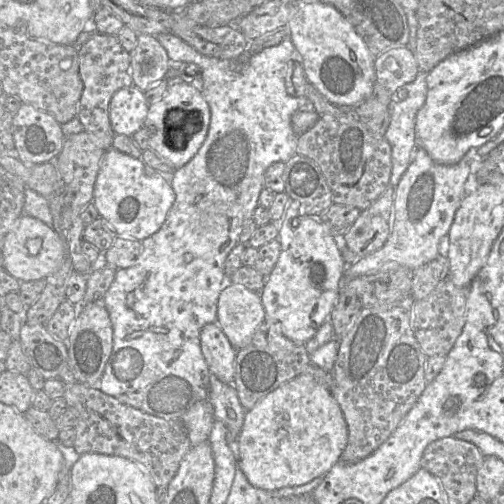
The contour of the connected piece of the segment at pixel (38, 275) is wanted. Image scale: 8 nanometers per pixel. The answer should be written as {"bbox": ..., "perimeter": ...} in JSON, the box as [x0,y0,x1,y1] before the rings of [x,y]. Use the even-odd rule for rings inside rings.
{"bbox":[3,214,64,281],"perimeter":[[[23,214],[8,232],[3,243],[3,267],[20,281],[46,279],[61,264],[64,246],[58,232],[41,220]]]}

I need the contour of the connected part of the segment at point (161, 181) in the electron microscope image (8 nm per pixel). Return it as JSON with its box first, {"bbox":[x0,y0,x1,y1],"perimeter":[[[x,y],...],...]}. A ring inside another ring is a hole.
{"bbox":[93,146,175,241],"perimeter":[[[111,146],[105,150],[100,163],[100,169],[94,186],[93,201],[100,217],[108,221],[117,236],[142,241],[162,227],[175,201],[175,192],[171,182],[160,172],[147,166],[142,159],[132,157]]]}

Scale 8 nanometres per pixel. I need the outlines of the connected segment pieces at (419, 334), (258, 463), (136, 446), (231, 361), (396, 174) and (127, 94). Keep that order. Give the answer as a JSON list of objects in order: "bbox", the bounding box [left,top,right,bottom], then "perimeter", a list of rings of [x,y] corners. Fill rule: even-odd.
[{"bbox":[412,278,467,357],"perimeter":[[[449,278],[441,281],[428,297],[415,301],[412,309],[412,330],[427,357],[447,356],[450,352],[465,324],[466,302],[467,288],[456,286]]]},{"bbox":[236,373,347,491],"perimeter":[[[302,373],[269,393],[251,410],[245,411],[236,443],[237,465],[250,484],[263,490],[276,491],[288,486],[304,485],[317,477],[324,477],[341,461],[347,440],[347,423],[330,388],[312,374]]]},{"bbox":[63,382,192,488],"perimeter":[[[79,382],[66,384],[63,397],[67,407],[77,411],[73,447],[79,455],[99,453],[141,463],[149,470],[157,488],[168,487],[182,459],[192,447],[181,420],[165,420],[147,414],[121,403],[99,388]]]},{"bbox":[200,322,236,385],"perimeter":[[[217,322],[202,327],[200,345],[210,373],[222,382],[234,385],[236,349]]]},{"bbox":[385,71,427,187],"perimeter":[[[418,71],[414,81],[404,85],[407,96],[390,104],[390,123],[385,139],[391,146],[392,170],[390,185],[397,187],[402,175],[410,165],[416,143],[415,124],[418,111],[427,98],[427,73]]]},{"bbox":[110,84,148,136],"perimeter":[[[134,84],[116,91],[110,102],[110,122],[114,133],[132,136],[144,126],[148,110],[145,92]]]}]

